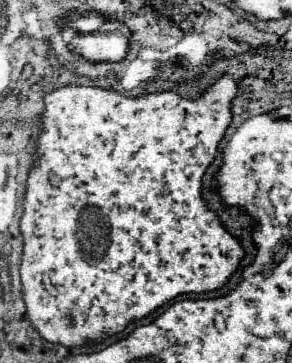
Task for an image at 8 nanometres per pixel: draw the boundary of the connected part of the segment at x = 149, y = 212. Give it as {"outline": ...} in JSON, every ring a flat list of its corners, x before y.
{"outline":[[223,75,203,97,191,101,181,99,177,93,165,91,155,95,145,95,137,99,123,97,119,93,101,87,79,87,69,85,51,91,45,97,45,113,41,115,41,135,37,145,37,165,29,171,27,195,23,201,21,235,25,241,23,261,21,261,21,281,23,281,23,301,27,307,27,317,43,339,51,343,61,343,65,347,83,345,87,341,101,341,105,335,123,331,133,319,143,319,157,307,175,299,183,293,205,293,219,289,239,267,243,259,243,249,237,239,233,239,223,227,219,217,205,207,201,197,201,177,211,165,217,145,231,123,231,99,237,95,237,83,233,77]]}

